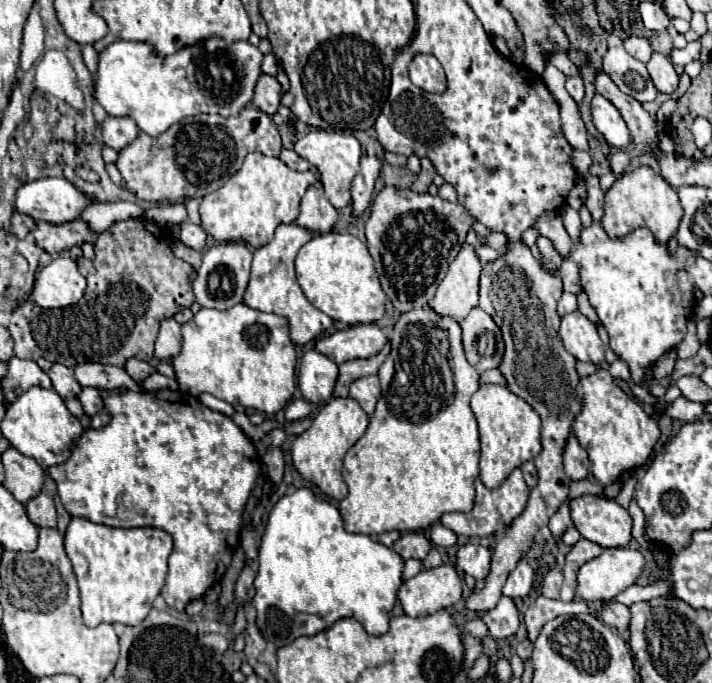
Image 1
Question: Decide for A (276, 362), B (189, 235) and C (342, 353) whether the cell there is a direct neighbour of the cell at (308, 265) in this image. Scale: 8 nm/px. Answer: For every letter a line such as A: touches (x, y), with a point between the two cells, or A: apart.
A: apart
B: apart
C: touches (362, 323)

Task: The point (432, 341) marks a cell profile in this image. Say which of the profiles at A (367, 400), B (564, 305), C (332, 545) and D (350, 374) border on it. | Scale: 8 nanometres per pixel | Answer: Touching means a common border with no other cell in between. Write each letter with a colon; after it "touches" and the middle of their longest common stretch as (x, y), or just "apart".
A: touches (380, 394)
B: apart
C: touches (345, 527)
D: touches (386, 356)

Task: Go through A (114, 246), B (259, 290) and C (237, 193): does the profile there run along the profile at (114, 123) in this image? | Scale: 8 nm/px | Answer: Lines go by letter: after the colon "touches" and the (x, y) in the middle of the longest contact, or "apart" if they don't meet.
A: apart
B: apart
C: apart

